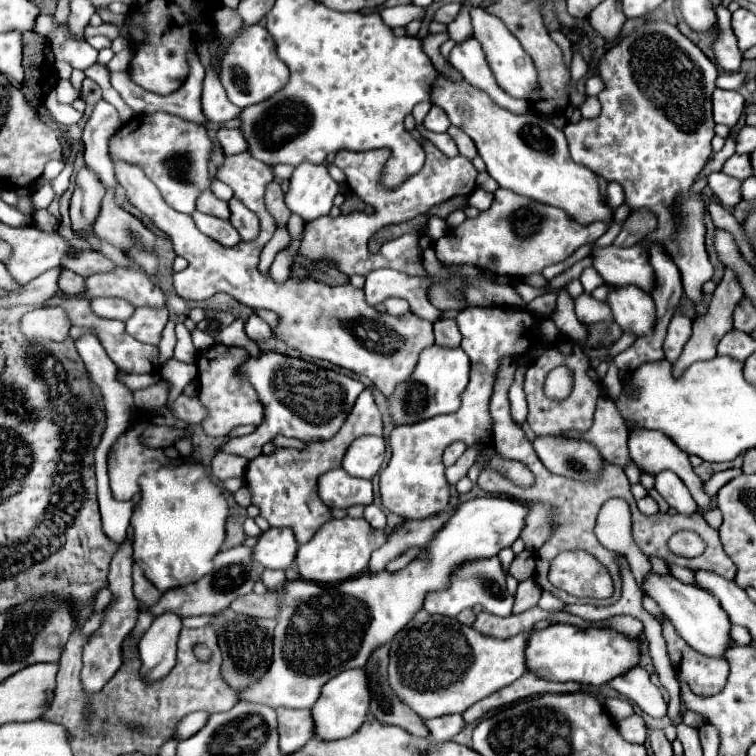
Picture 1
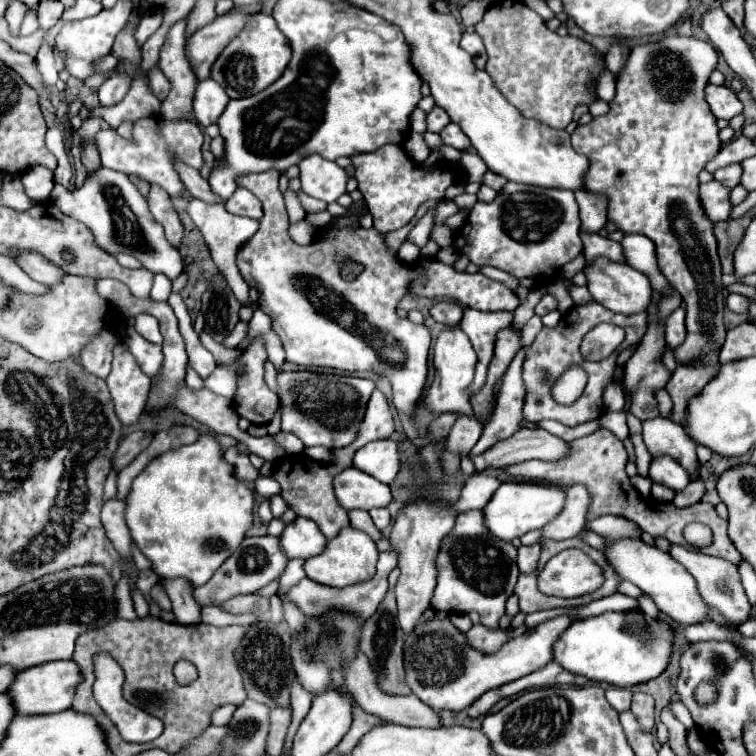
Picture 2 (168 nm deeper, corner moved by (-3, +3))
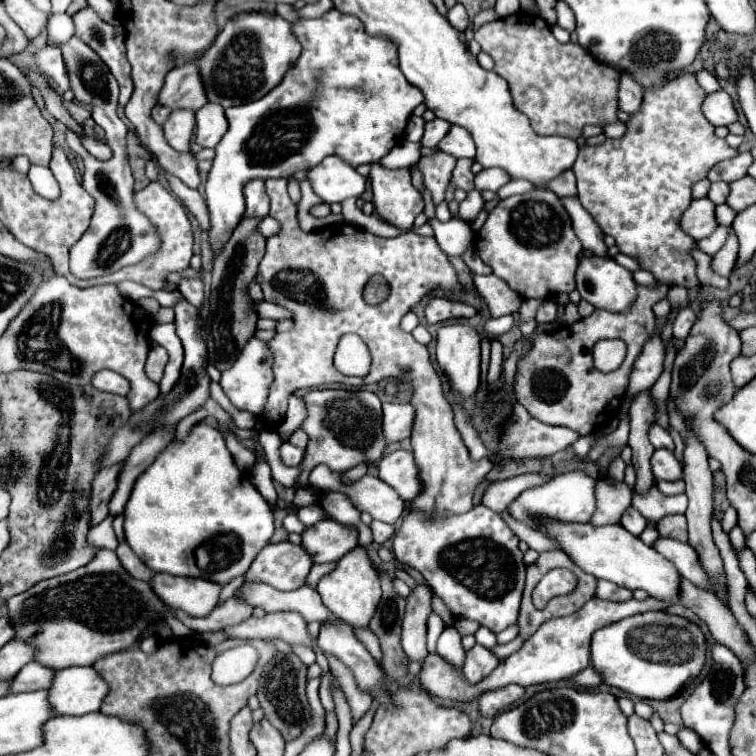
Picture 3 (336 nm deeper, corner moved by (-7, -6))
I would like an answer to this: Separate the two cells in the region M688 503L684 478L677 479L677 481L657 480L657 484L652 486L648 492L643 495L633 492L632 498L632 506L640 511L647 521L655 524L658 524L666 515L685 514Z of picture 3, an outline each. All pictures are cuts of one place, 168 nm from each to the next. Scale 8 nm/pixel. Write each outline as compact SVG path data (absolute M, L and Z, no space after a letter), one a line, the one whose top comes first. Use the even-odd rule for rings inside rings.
M684 478L677 479L677 481L657 480L656 486L663 495L671 496L685 494Z
M656 485L643 495L633 492L632 498L632 506L640 511L647 521L655 524L666 515L685 514L688 503L685 494L663 495Z

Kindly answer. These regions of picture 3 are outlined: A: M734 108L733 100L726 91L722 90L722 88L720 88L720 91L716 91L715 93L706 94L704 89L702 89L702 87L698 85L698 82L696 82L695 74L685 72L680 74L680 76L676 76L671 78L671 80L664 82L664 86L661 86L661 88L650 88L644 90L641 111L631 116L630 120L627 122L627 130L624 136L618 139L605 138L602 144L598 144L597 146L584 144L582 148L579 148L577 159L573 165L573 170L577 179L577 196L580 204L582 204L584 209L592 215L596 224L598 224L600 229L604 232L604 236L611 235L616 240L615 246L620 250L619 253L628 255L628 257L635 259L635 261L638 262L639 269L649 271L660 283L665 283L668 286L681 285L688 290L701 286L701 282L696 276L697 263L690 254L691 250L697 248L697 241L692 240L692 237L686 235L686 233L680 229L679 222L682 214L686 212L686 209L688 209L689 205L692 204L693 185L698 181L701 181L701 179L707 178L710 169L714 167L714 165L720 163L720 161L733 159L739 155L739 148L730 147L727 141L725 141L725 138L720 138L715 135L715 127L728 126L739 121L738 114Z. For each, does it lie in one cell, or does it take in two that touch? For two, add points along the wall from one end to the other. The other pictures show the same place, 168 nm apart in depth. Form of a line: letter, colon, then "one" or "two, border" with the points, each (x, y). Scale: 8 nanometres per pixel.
A: two, border (706, 94), (700, 105), (700, 111), (715, 126)

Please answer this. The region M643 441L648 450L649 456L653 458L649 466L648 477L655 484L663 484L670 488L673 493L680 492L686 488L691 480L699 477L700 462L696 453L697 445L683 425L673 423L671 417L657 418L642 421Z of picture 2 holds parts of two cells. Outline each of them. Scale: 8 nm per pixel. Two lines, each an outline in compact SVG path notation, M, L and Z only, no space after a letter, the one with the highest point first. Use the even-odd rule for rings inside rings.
M659 415L657 418L642 421L642 429L643 441L651 458L661 459L663 457L669 457L669 459L676 460L681 468L684 468L684 471L691 480L699 477L701 464L698 461L696 453L697 445L696 442L688 436L687 432L685 432L683 425L673 423L671 417L663 418Z
M669 457L653 459L649 466L648 477L655 484L663 484L665 488L670 488L673 493L684 490L691 481L684 468Z

